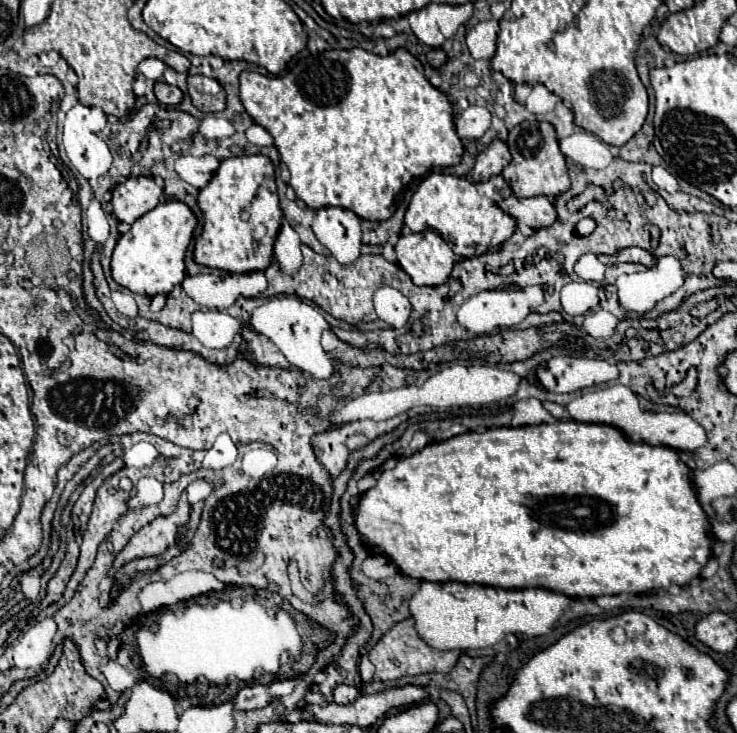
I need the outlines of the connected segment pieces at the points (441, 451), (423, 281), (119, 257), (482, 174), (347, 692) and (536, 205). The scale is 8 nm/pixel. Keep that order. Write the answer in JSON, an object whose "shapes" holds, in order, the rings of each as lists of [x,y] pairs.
{"shapes":[[[[555,421],[555,423],[541,423],[541,425],[525,425],[525,427],[491,427],[483,433],[475,433],[475,431],[467,431],[461,435],[455,435],[451,439],[439,441],[439,443],[429,443],[427,447],[423,447],[421,451],[403,457],[397,461],[397,465],[393,469],[385,469],[381,473],[381,477],[377,479],[377,485],[371,487],[369,491],[365,491],[359,499],[357,511],[355,511],[355,527],[359,531],[359,535],[371,545],[381,549],[389,561],[393,565],[399,567],[399,573],[419,579],[419,581],[435,581],[435,583],[443,583],[443,581],[461,581],[461,583],[479,583],[479,585],[489,585],[489,587],[501,587],[501,589],[527,589],[527,587],[543,587],[543,589],[551,589],[555,593],[567,595],[567,597],[599,597],[599,595],[617,595],[617,593],[645,593],[645,591],[661,591],[667,589],[671,583],[677,585],[687,585],[691,579],[695,579],[699,575],[699,571],[707,565],[709,557],[711,557],[711,537],[709,537],[709,523],[707,523],[707,515],[693,491],[691,485],[691,469],[679,459],[679,453],[669,449],[669,447],[653,447],[647,443],[633,443],[633,441],[625,441],[625,437],[619,433],[619,429],[611,427],[611,425],[585,425],[579,421]]],[[[433,229],[403,233],[395,245],[397,263],[419,287],[435,287],[449,281],[455,253]]],[[[177,199],[161,201],[153,211],[139,217],[131,229],[121,235],[111,257],[113,279],[131,293],[155,297],[169,293],[185,277],[185,253],[197,227],[195,213]]],[[[493,139],[487,149],[483,149],[477,157],[477,163],[471,171],[473,181],[487,181],[493,175],[499,175],[505,165],[511,163],[511,153],[501,139]]],[[[337,685],[333,689],[333,701],[339,703],[339,705],[349,705],[357,699],[357,693],[359,689],[357,687],[351,687],[351,685]]],[[[537,195],[537,197],[507,197],[499,201],[499,207],[507,211],[519,225],[527,225],[533,229],[549,227],[557,219],[557,211],[553,205],[553,199],[547,195]]]]}

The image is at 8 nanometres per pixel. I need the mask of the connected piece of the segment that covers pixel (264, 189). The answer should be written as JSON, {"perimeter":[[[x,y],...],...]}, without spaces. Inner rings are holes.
{"perimeter":[[[259,153],[223,159],[209,185],[199,191],[199,207],[203,211],[203,231],[195,241],[195,261],[199,265],[229,273],[269,267],[283,211],[277,197],[275,169],[267,155]]]}

